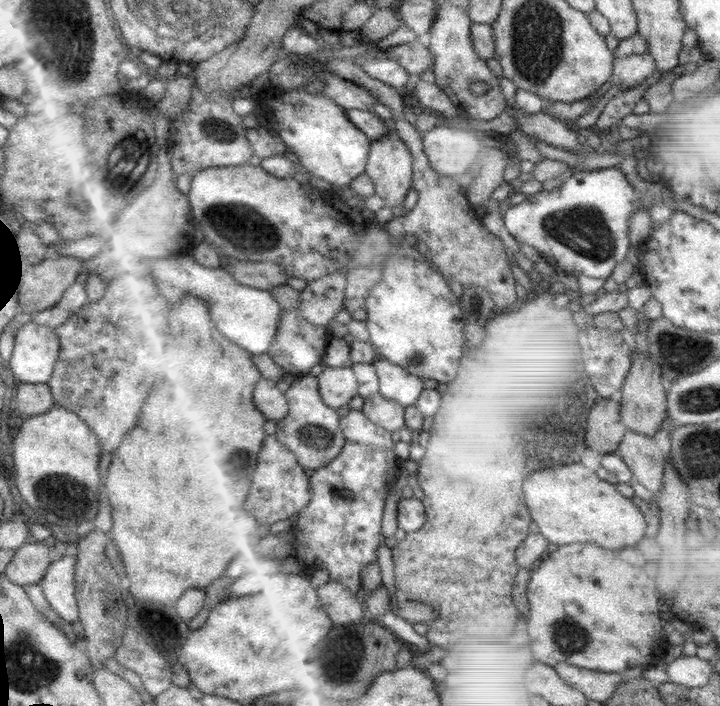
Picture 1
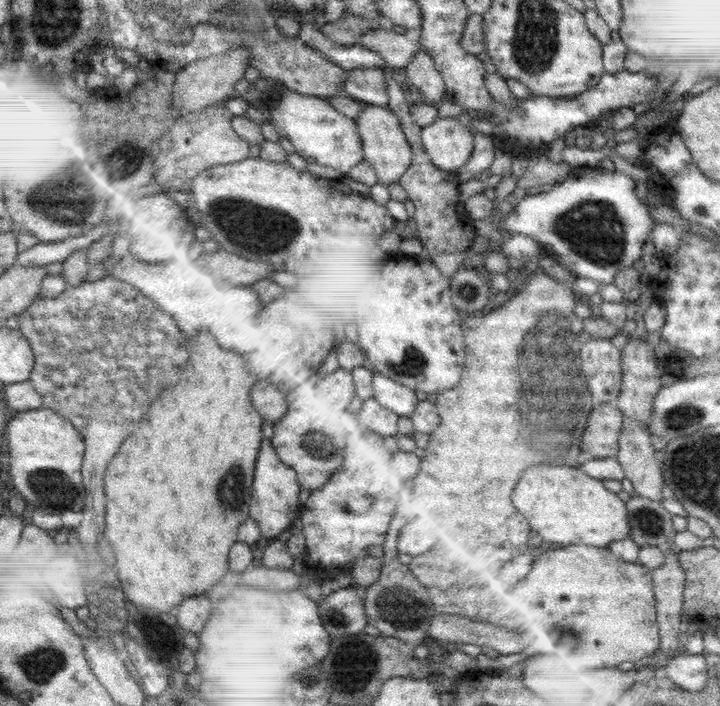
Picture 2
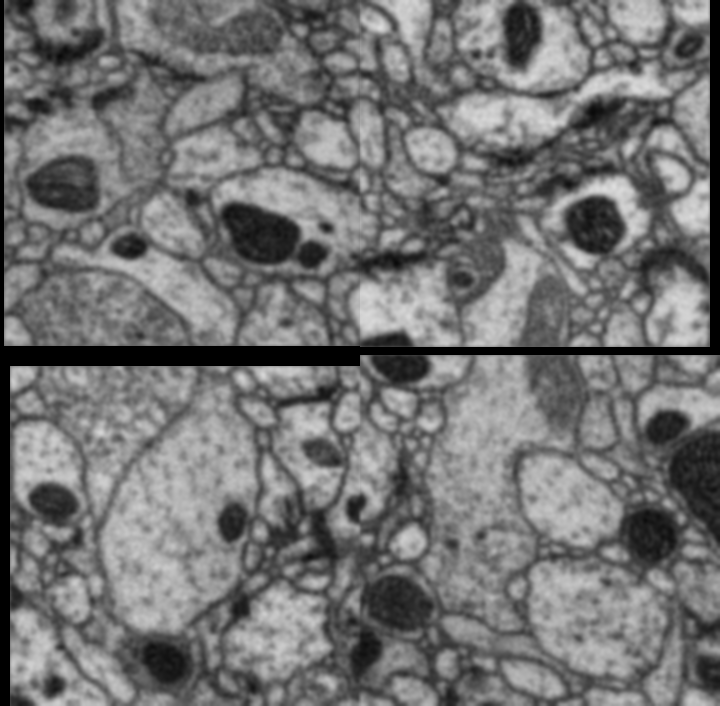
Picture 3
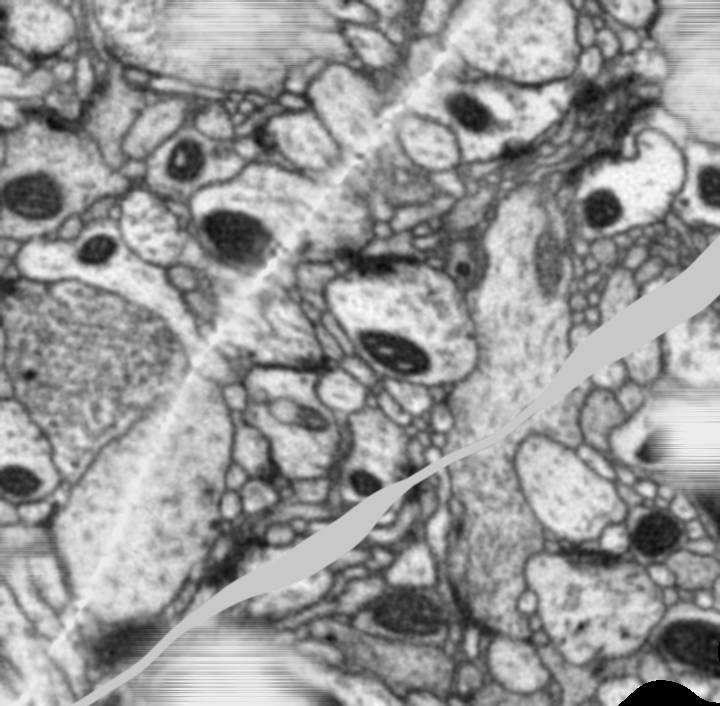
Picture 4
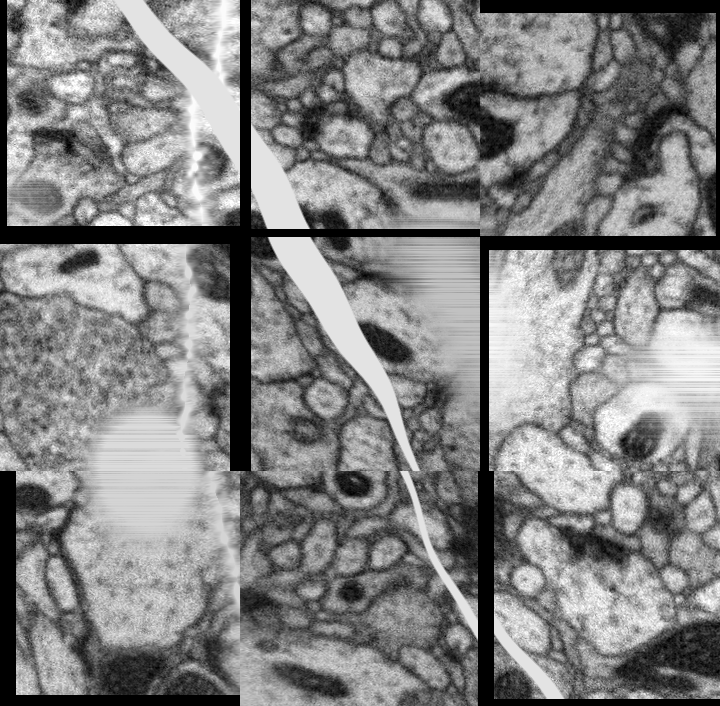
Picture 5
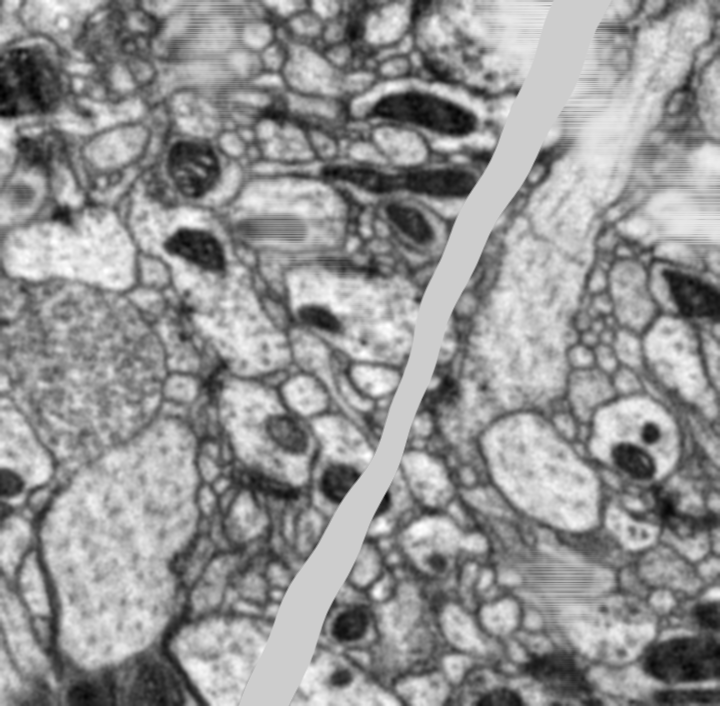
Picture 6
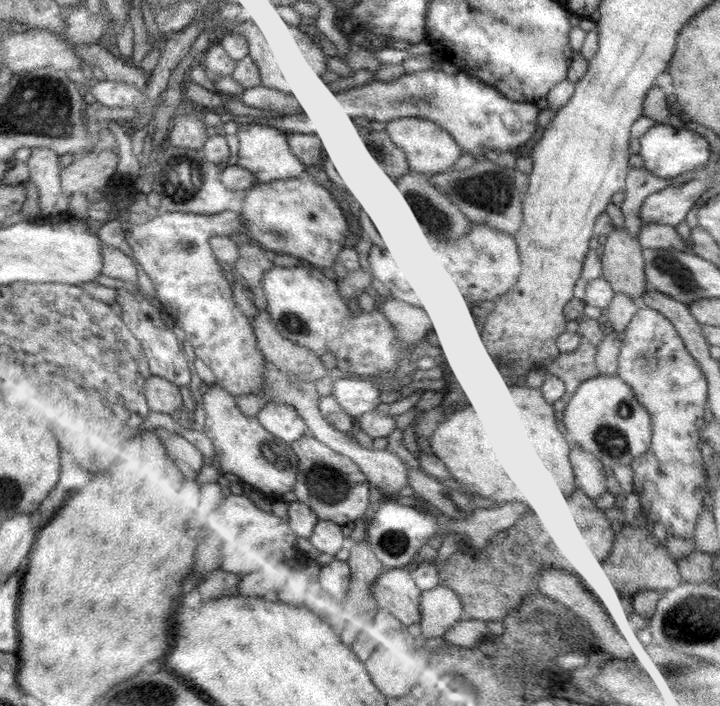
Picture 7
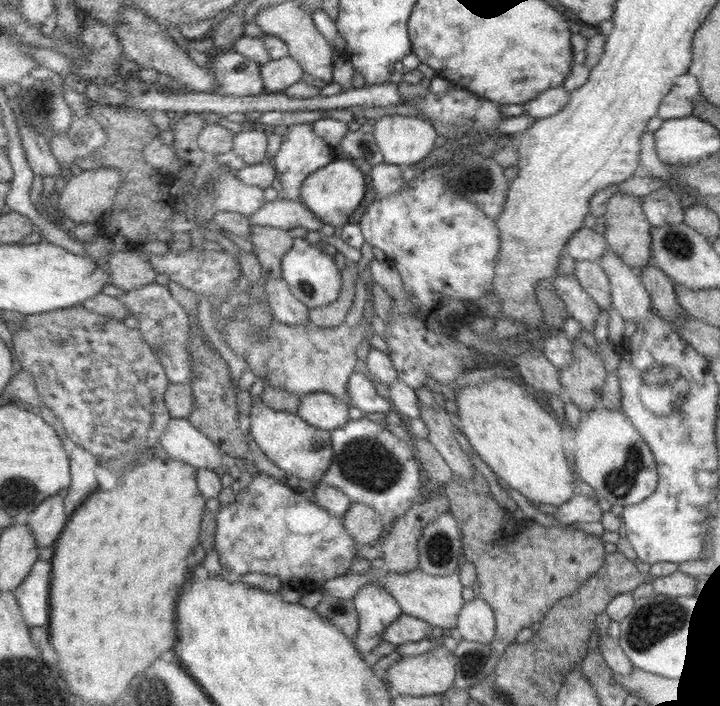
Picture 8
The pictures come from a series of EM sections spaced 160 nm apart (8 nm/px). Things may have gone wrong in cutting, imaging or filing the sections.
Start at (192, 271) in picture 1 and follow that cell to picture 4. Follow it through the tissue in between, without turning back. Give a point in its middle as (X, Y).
(99, 256)

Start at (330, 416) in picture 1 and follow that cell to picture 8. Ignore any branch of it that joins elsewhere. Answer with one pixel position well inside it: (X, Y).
(302, 451)

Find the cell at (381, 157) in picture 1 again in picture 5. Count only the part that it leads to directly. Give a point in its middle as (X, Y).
(374, 83)

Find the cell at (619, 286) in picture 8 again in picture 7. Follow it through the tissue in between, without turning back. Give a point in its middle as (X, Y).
(622, 307)

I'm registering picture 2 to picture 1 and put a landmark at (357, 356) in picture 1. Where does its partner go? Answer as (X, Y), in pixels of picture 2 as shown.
(356, 358)

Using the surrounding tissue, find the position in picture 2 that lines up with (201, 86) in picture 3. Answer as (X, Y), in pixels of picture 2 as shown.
(184, 81)

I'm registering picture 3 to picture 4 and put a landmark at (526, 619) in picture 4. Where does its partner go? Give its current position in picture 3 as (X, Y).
(510, 612)

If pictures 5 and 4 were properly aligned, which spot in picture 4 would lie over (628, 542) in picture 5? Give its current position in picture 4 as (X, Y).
(615, 555)

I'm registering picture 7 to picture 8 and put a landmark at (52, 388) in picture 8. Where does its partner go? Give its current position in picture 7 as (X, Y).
(20, 366)

